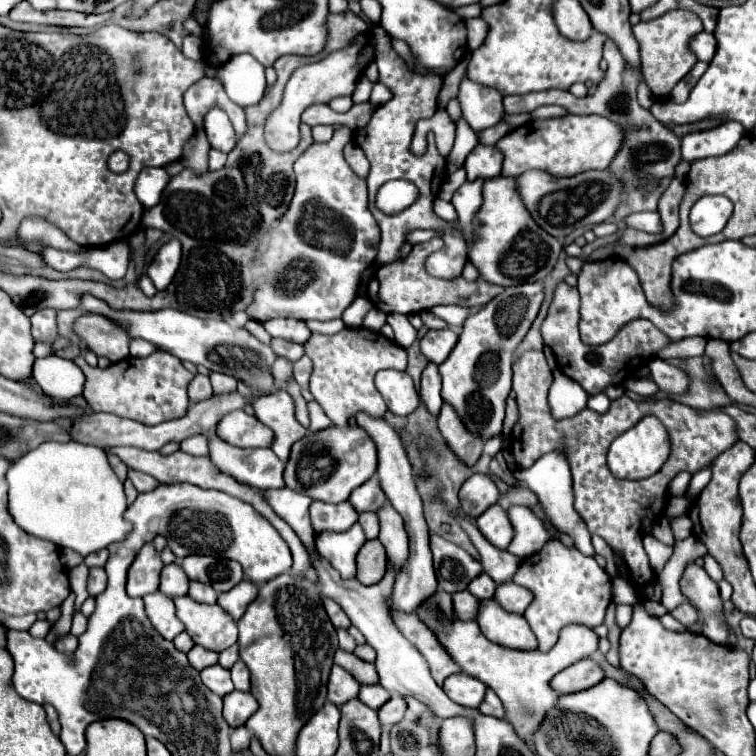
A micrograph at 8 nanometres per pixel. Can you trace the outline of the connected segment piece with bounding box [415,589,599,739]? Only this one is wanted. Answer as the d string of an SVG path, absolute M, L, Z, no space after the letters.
M437 589L435 595L425 599L423 605L417 607L415 615L435 633L441 647L461 667L463 673L483 681L487 687L491 687L497 693L497 697L503 701L507 709L505 719L515 727L517 735L521 735L523 739L529 739L529 735L533 735L533 727L541 723L545 711L549 711L549 707L553 707L553 703L559 699L559 695L549 687L549 681L553 679L553 675L581 661L583 657L593 655L599 643L599 637L591 627L569 625L561 631L557 645L547 653L541 653L539 649L537 651L505 649L485 639L485 635L479 631L477 621L457 619L453 611L451 595L445 593L443 589Z

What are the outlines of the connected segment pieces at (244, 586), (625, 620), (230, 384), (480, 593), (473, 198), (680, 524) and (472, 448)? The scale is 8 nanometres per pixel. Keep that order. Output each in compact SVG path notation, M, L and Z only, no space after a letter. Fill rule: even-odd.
M243 579L237 587L233 587L231 591L225 591L219 595L217 599L217 605L233 617L233 621L241 619L241 615L245 613L245 607L253 601L253 595L257 593L257 585Z
M617 605L615 623L619 625L619 629L625 629L631 623L631 611L633 611L631 605Z
M211 373L211 387L213 387L213 395L223 395L223 393L233 393L237 389L237 381L229 375L223 373Z
M481 573L477 579L473 579L467 587L467 591L471 595L475 595L479 601L485 601L485 599L491 599L493 597L493 591L495 591L495 583L493 579L489 579L489 575Z
M477 179L473 183L463 183L451 203L453 207L457 209L457 215L459 215L459 227L463 231L463 237L465 241L471 239L471 221L473 221L473 215L477 213L477 209L481 207L481 187L483 187L483 179Z
M687 515L669 517L669 525L673 529L675 539L687 539L691 535L691 519Z
M447 403L443 405L439 413L437 425L439 425L439 433L445 439L447 447L455 453L457 459L461 459L461 463L465 463L467 467L477 463L477 459L481 457L483 439L477 439L477 435L469 435L469 431L461 427L461 419L453 415L453 409L447 407Z

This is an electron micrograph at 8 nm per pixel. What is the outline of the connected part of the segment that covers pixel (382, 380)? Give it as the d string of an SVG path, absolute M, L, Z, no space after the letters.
M379 371L375 387L393 415L409 415L419 405L413 379L405 371Z

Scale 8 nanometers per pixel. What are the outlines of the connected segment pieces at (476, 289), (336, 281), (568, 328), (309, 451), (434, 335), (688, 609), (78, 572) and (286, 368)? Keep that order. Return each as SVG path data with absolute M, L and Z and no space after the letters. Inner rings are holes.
M431 239L427 243L419 243L413 245L413 251L407 255L407 259L403 259L401 263L391 263L391 265L383 265L375 271L373 279L367 283L367 299L385 313L421 313L427 311L435 305L461 305L467 309L473 307L483 307L487 305L495 295L499 295L503 289L497 285L489 285L483 279L477 279L473 283L467 283L463 277L457 277L453 281L445 281L445 279L433 279L431 275L425 273L425 259L433 253L439 251L443 247L441 239Z
M339 127L333 133L333 139L327 143L313 143L297 161L295 161L295 195L289 203L285 215L279 217L277 225L271 229L271 243L263 251L263 265L267 267L265 281L255 289L253 301L245 313L265 323L275 317L295 317L295 319L315 319L331 321L341 317L341 313L353 303L361 291L361 275L367 267L373 265L379 245L379 227L375 217L367 207L367 185L365 179L355 175L343 157L343 147L351 139L349 127Z
M561 283L555 291L553 303L549 307L547 319L541 325L541 333L543 333L543 341L545 345L549 345L557 357L557 365L559 369L571 377L573 381L577 381L589 395L599 393L603 387L607 385L621 385L625 383L625 379L633 377L637 373L637 367L641 367L643 363L647 365L661 347L669 345L669 339L665 339L665 335L661 335L661 331L657 331L653 327L653 323L645 321L645 319L635 319L629 321L611 341L607 341L605 345L599 347L589 347L581 343L579 333L580 320L580 295L576 287L569 287L567 283Z
M331 427L329 431L307 433L299 439L285 465L285 485L297 493L323 503L347 501L351 491L373 477L377 469L375 443L361 431L361 427Z
M443 329L443 331L427 331L421 341L419 341L419 347L421 347L421 353L423 357L429 361L429 363L443 363L451 349L455 347L457 343L457 331L453 329Z
M679 605L673 611L669 611L669 615L673 615L687 629L697 621L697 611L693 611L691 605Z
M81 563L81 565L77 565L77 567L73 567L73 569L69 569L68 571L71 589L73 589L73 593L77 595L77 597L75 597L75 611L77 611L77 609L81 607L81 603L89 597L89 595L87 595L87 591L85 591L87 571L89 571L89 567L87 567L85 563Z
M277 357L277 361L275 361L275 365L273 365L273 377L275 377L275 391L279 391L279 389L283 389L283 385L285 385L285 381L293 375L293 369L291 369L293 365L291 365L291 361L287 361L287 359L281 359L281 357Z

